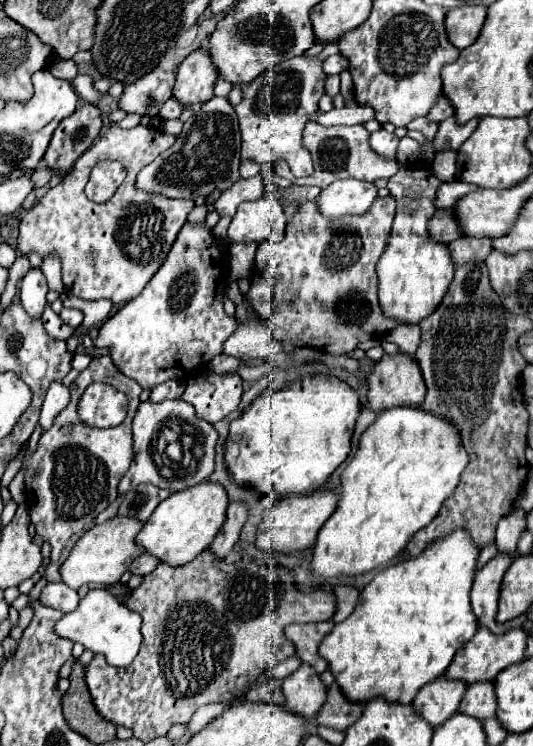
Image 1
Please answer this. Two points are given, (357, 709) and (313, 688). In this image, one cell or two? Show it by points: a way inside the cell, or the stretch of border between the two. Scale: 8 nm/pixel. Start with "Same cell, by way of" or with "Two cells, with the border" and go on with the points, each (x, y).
Two cells, with the border (318, 725), (318, 721), (316, 721), (316, 715), (318, 715), (319, 710), (323, 707), (323, 704), (326, 702), (328, 689)

